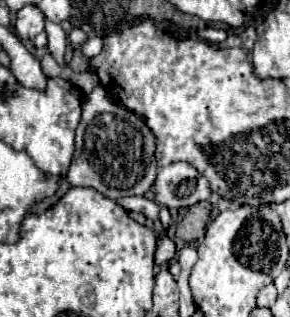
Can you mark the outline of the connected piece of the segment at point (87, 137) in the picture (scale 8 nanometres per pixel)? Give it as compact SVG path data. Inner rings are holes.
M95 86L81 102L81 122L75 136L75 156L67 174L71 186L95 188L103 196L117 200L123 196L143 196L157 178L155 134L141 116L107 98L101 86Z

